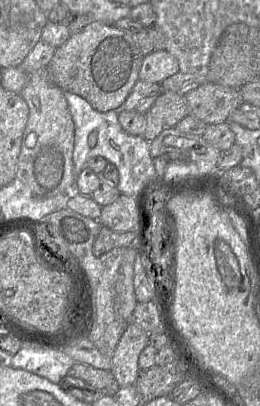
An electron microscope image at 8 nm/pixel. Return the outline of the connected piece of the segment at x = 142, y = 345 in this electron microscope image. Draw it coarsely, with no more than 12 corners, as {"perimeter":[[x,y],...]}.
{"perimeter":[[129,322],[111,357],[120,387],[135,385],[149,333]]}

